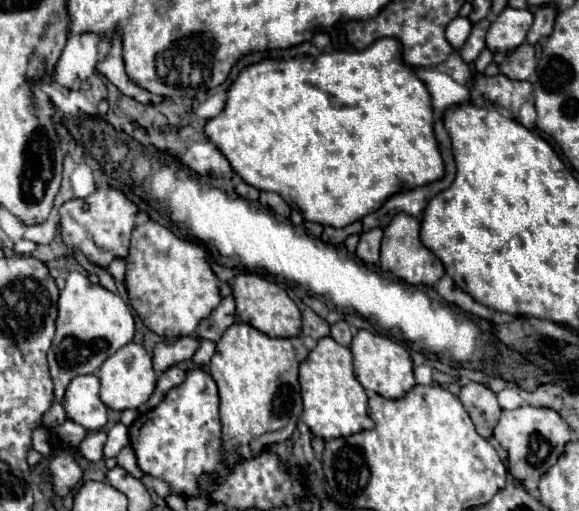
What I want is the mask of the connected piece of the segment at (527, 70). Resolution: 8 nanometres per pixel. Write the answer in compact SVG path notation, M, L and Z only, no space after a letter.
M525 42L517 50L509 52L499 64L499 72L511 80L529 80L535 72L535 48Z

